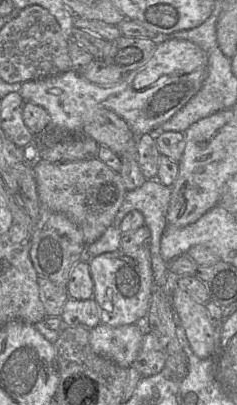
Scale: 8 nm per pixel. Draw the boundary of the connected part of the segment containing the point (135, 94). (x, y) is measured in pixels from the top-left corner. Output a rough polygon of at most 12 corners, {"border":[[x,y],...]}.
{"border":[[167,39],[115,85],[73,70],[19,93],[52,127],[82,132],[101,109],[155,134],[200,90],[207,55]]}

